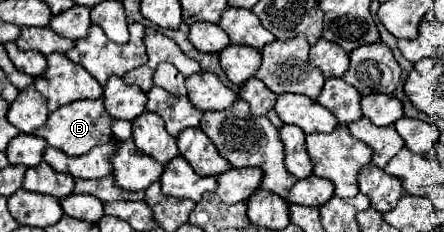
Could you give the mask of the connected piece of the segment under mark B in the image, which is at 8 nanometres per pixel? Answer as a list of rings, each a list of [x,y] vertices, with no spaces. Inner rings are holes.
[[[76,100],[50,112],[46,124],[36,128],[34,134],[44,138],[52,148],[58,148],[70,156],[82,156],[90,152],[90,148],[98,144],[108,144],[112,140],[112,124],[114,118],[104,110],[102,100]]]

